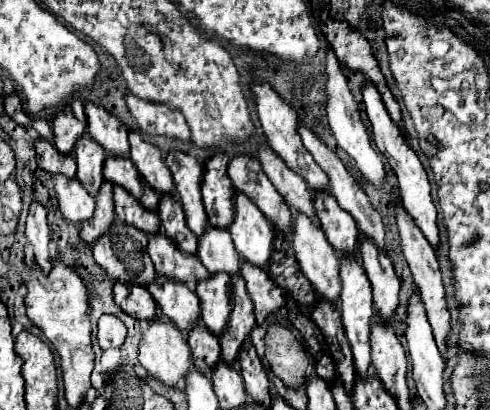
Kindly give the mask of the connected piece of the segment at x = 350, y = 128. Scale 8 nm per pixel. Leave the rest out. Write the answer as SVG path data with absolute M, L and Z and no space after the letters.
M333 51L327 53L327 119L329 119L329 127L337 139L337 145L341 149L345 149L351 159L355 161L359 173L363 175L363 179L367 179L367 183L375 189L385 189L385 167L383 167L383 161L379 157L379 153L373 149L371 145L371 139L367 135L367 129L365 125L361 123L361 117L359 117L359 105L353 101L351 93L349 93L349 87L347 87L347 79L333 55Z

